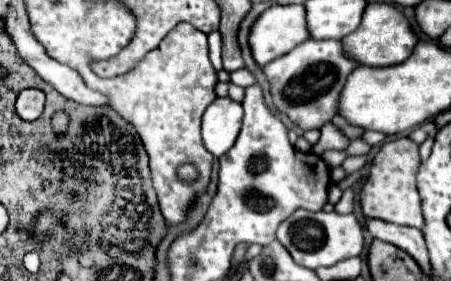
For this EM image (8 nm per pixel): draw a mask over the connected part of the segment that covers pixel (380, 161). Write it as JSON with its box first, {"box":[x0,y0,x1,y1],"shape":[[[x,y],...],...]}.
{"box":[361,137,423,229],"shape":[[[399,137],[399,139],[385,143],[381,151],[375,155],[373,165],[369,169],[369,177],[365,179],[363,189],[361,189],[361,209],[365,217],[419,229],[423,225],[421,199],[417,193],[417,185],[415,185],[419,165],[421,165],[419,147],[411,139]]]}

